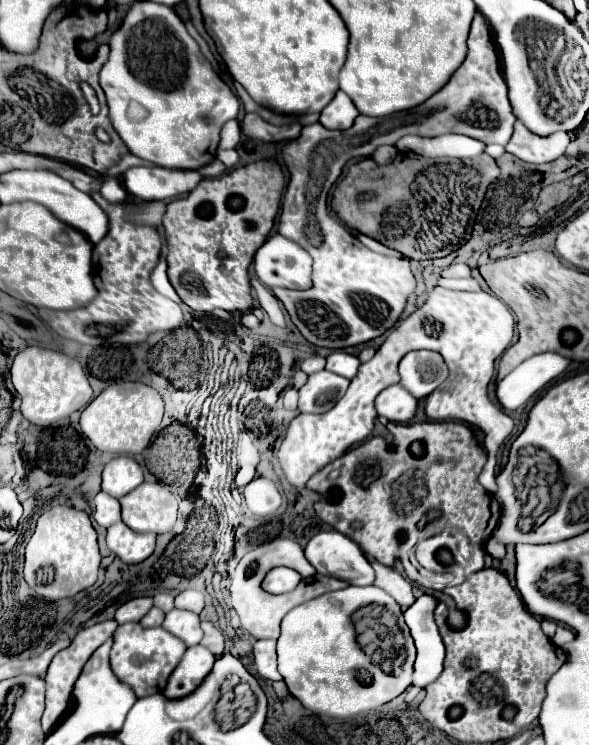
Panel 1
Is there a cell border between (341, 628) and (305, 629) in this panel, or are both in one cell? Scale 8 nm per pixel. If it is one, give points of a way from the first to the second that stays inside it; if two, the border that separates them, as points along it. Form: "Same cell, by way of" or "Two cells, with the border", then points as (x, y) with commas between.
Same cell, by way of (315, 616)

